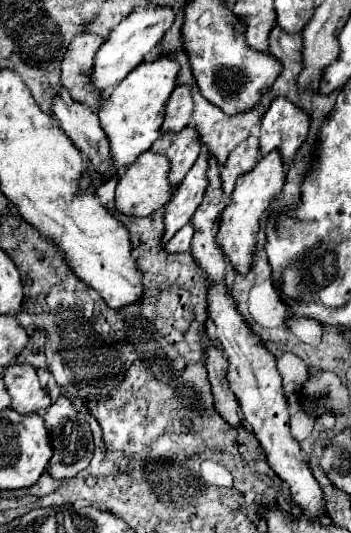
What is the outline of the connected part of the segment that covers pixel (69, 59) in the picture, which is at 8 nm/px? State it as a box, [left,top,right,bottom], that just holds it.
[62,32,104,112]

